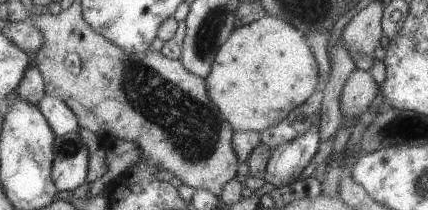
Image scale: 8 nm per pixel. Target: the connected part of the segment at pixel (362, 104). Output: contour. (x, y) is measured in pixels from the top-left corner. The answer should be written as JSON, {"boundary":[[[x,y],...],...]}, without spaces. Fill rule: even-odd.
{"boundary":[[[355,68],[347,77],[340,93],[338,107],[342,121],[362,115],[370,107],[372,98],[377,93],[377,85],[368,71]]]}

